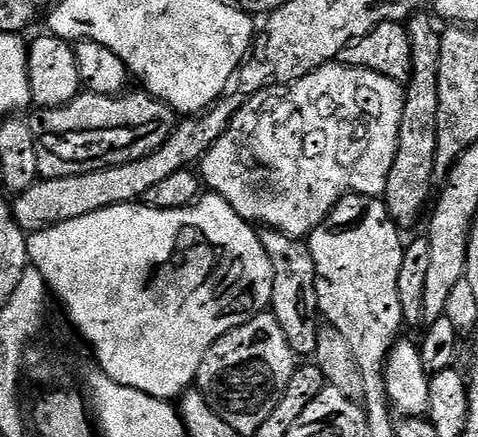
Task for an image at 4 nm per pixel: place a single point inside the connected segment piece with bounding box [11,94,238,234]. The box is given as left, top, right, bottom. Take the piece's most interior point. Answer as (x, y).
(50, 202)

